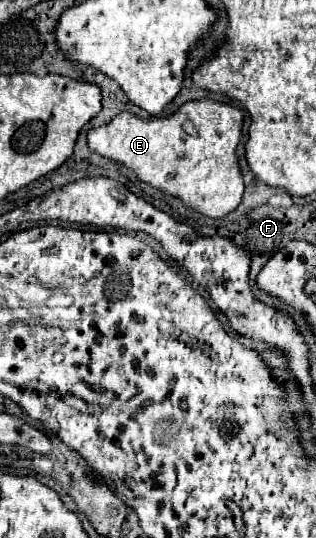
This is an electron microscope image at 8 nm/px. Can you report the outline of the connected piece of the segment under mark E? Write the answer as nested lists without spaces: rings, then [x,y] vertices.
[[[213,99],[187,101],[169,117],[141,119],[131,113],[91,129],[87,145],[97,155],[131,169],[143,183],[179,199],[185,207],[209,219],[223,219],[237,209],[243,197],[243,177],[235,149],[241,141],[243,111]]]

